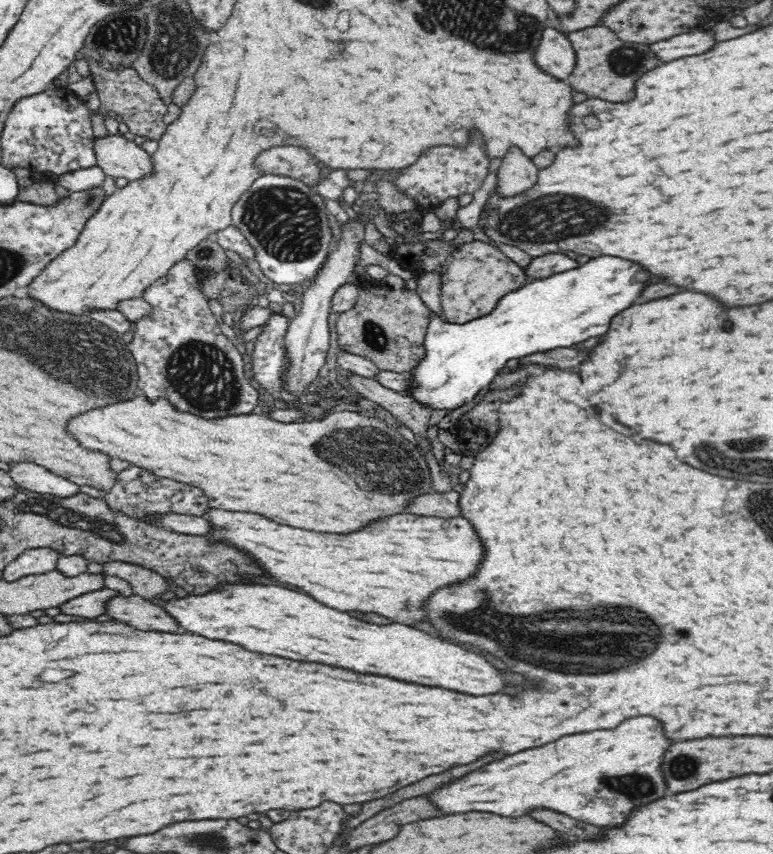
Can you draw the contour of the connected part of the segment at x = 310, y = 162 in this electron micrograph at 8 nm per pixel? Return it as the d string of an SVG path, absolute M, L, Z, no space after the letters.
M280 146L266 150L255 163L265 174L281 174L297 178L313 188L320 180L319 162L310 158L306 150L300 150L296 146Z

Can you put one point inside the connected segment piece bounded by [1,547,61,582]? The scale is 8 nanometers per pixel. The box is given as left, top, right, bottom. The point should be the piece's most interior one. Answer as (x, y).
(40, 560)

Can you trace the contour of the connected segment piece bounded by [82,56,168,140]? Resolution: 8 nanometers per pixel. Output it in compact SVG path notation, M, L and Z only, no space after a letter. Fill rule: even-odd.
M86 56L83 59L84 65L87 66L89 76L95 85L95 92L98 95L100 105L97 110L90 110L89 121L92 127L92 133L96 137L103 137L109 134L105 128L104 122L108 116L118 115L122 118L124 124L128 126L129 132L136 136L136 139L153 138L158 140L162 136L162 132L166 130L166 124L162 121L167 113L168 105L162 100L159 92L144 81L138 75L138 72L133 66L126 66L126 69L107 70L100 65L99 59L94 59L91 56Z

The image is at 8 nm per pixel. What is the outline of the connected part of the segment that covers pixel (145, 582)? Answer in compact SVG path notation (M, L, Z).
M111 561L103 563L102 569L104 576L118 576L126 580L130 583L134 595L146 597L149 601L152 596L158 596L164 590L173 588L161 574L133 563Z

